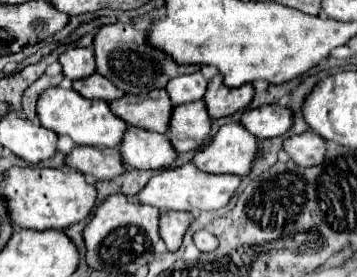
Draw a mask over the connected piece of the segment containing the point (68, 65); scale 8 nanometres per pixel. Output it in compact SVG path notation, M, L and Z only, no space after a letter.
M72 48L58 56L58 62L62 66L62 74L70 80L86 78L96 72L94 66L94 54L90 48Z

